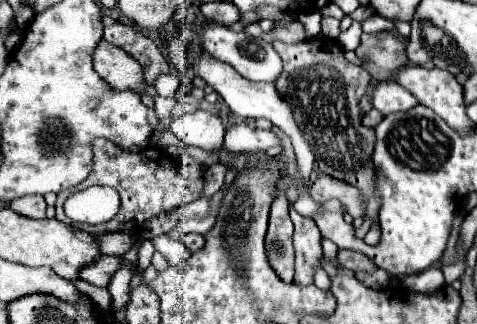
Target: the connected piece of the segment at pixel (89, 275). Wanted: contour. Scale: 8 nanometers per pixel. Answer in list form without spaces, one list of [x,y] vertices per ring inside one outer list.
[[[99,256],[91,264],[81,266],[79,278],[93,284],[93,286],[105,288],[109,284],[111,276],[115,274],[115,270],[119,270],[119,264],[121,264],[119,256]]]

